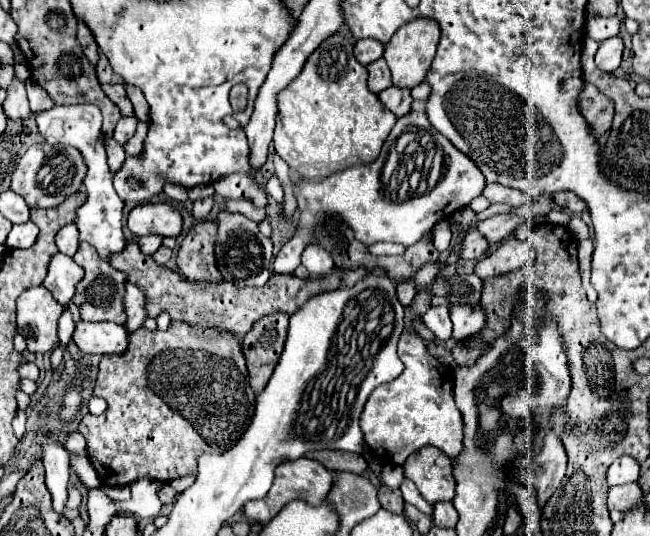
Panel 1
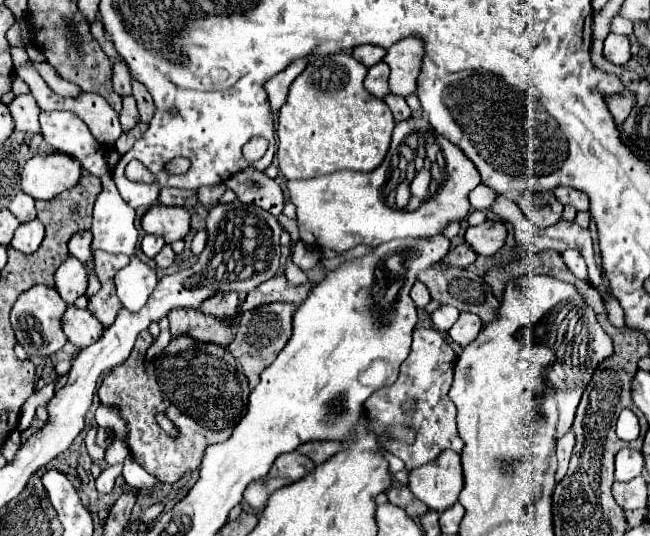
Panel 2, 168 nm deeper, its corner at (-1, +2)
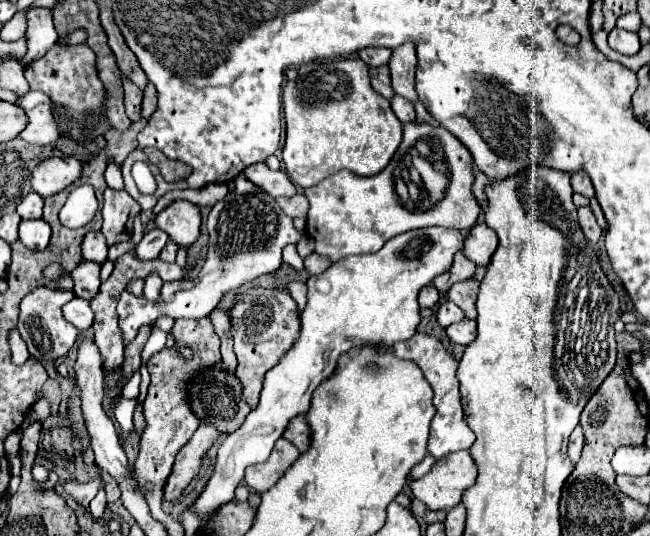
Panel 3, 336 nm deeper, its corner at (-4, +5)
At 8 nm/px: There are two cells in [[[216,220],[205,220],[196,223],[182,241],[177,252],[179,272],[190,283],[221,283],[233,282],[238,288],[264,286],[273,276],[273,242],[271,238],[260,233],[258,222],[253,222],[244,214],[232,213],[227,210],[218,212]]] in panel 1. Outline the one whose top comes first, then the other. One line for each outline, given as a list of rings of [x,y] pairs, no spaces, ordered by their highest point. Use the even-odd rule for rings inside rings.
[[[227,210],[216,216],[217,242],[214,255],[216,267],[223,276],[223,281],[233,282],[238,288],[264,286],[273,276],[273,242],[271,238],[260,233],[258,222],[253,222],[244,214]]]
[[[207,219],[196,223],[185,236],[176,261],[179,272],[190,283],[223,282],[223,276],[216,267],[215,242],[217,224]]]

